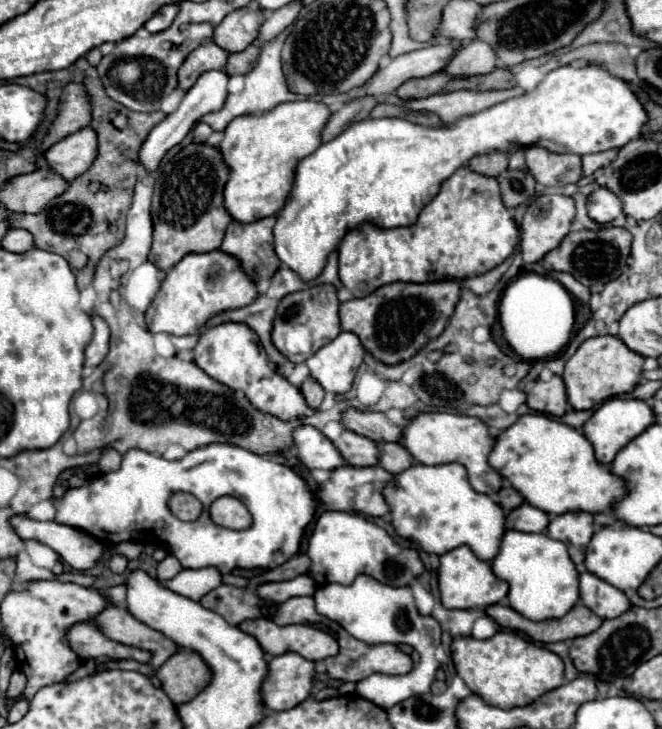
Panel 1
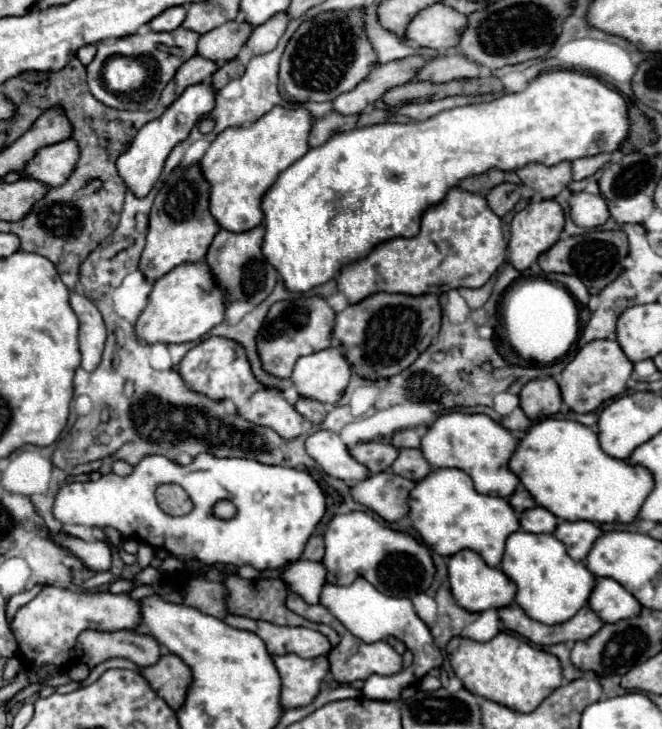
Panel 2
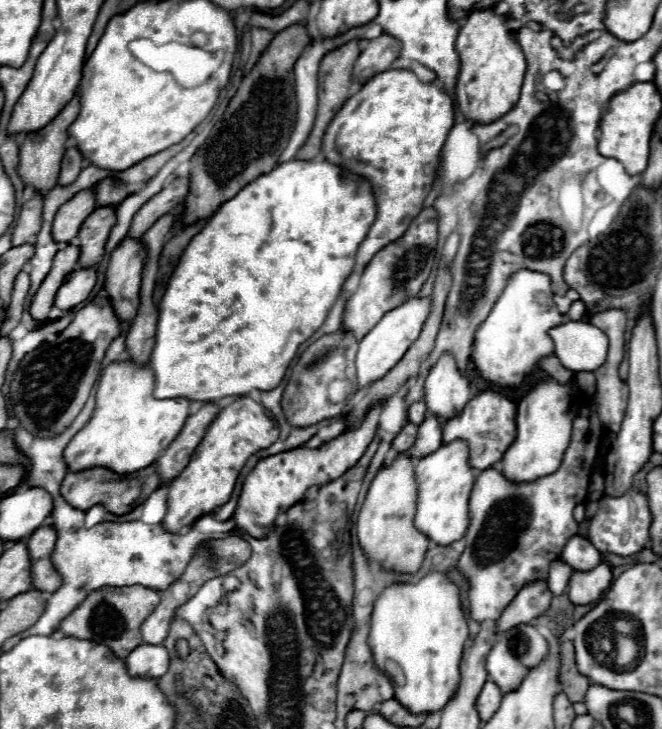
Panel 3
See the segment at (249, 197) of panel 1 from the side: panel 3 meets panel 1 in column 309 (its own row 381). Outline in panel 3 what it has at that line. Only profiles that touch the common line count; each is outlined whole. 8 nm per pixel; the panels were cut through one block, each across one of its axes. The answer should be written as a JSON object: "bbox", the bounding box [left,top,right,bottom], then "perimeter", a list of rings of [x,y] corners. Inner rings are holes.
{"bbox":[64,358,192,474],"perimeter":[[[130,358],[110,362],[104,368],[104,374],[98,384],[96,408],[94,408],[90,422],[68,442],[68,446],[64,450],[64,460],[68,464],[68,470],[78,472],[78,470],[94,468],[94,466],[104,466],[118,474],[130,474],[130,472],[136,472],[136,470],[152,464],[160,456],[160,452],[178,436],[186,418],[190,416],[190,404],[192,404],[192,400],[188,400],[188,398],[156,400],[152,396],[152,392],[154,392],[154,372],[150,368],[150,362],[144,366],[130,362]]]}

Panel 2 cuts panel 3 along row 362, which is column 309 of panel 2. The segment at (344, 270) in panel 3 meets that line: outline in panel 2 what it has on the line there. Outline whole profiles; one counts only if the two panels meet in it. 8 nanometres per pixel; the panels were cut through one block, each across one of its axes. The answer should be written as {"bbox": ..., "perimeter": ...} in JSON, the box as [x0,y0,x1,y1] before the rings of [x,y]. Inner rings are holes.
{"bbox":[262,70,630,292],"perimeter":[[[550,70],[540,74],[536,80],[530,82],[530,86],[524,92],[516,92],[516,94],[504,94],[492,102],[482,102],[482,104],[471,104],[462,106],[462,108],[452,108],[452,110],[444,110],[440,112],[436,118],[428,118],[424,122],[414,122],[414,124],[394,124],[394,122],[384,122],[384,124],[374,124],[374,126],[364,126],[364,128],[354,128],[350,132],[340,132],[334,134],[324,146],[318,148],[310,148],[300,160],[296,160],[292,166],[288,166],[276,180],[276,184],[266,192],[264,200],[262,200],[262,210],[264,210],[264,228],[266,228],[266,236],[264,236],[264,244],[262,244],[262,252],[268,258],[268,262],[278,270],[282,282],[286,284],[288,290],[292,292],[308,292],[314,286],[320,286],[324,282],[328,282],[330,278],[334,278],[342,266],[346,266],[348,262],[354,262],[358,258],[364,258],[376,244],[390,240],[390,238],[412,238],[418,234],[420,230],[420,218],[424,214],[424,210],[428,206],[434,206],[436,202],[440,202],[440,198],[444,198],[444,194],[456,186],[460,180],[474,176],[474,174],[482,174],[490,168],[500,168],[500,170],[518,170],[520,166],[526,166],[528,162],[540,162],[546,166],[554,166],[558,162],[564,160],[576,160],[576,158],[584,158],[584,156],[594,156],[594,154],[602,154],[602,152],[614,152],[620,148],[620,144],[626,140],[630,130],[630,118],[628,118],[628,104],[626,98],[612,86],[608,86],[606,82],[602,82],[596,76],[586,76],[584,72],[576,72],[576,70]]]}

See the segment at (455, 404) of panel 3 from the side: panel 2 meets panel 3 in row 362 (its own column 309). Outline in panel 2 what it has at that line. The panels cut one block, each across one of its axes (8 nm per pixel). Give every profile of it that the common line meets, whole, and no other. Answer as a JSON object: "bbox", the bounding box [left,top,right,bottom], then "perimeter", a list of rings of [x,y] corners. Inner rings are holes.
{"bbox":[306,430,368,482],"perimeter":[[[318,430],[312,436],[306,438],[306,452],[320,464],[320,468],[334,478],[346,480],[346,482],[360,482],[360,478],[368,478],[368,470],[364,470],[364,466],[360,466],[360,462],[356,462],[350,454],[348,448],[344,446],[344,442],[340,440],[338,434],[328,432],[328,430]]]}

